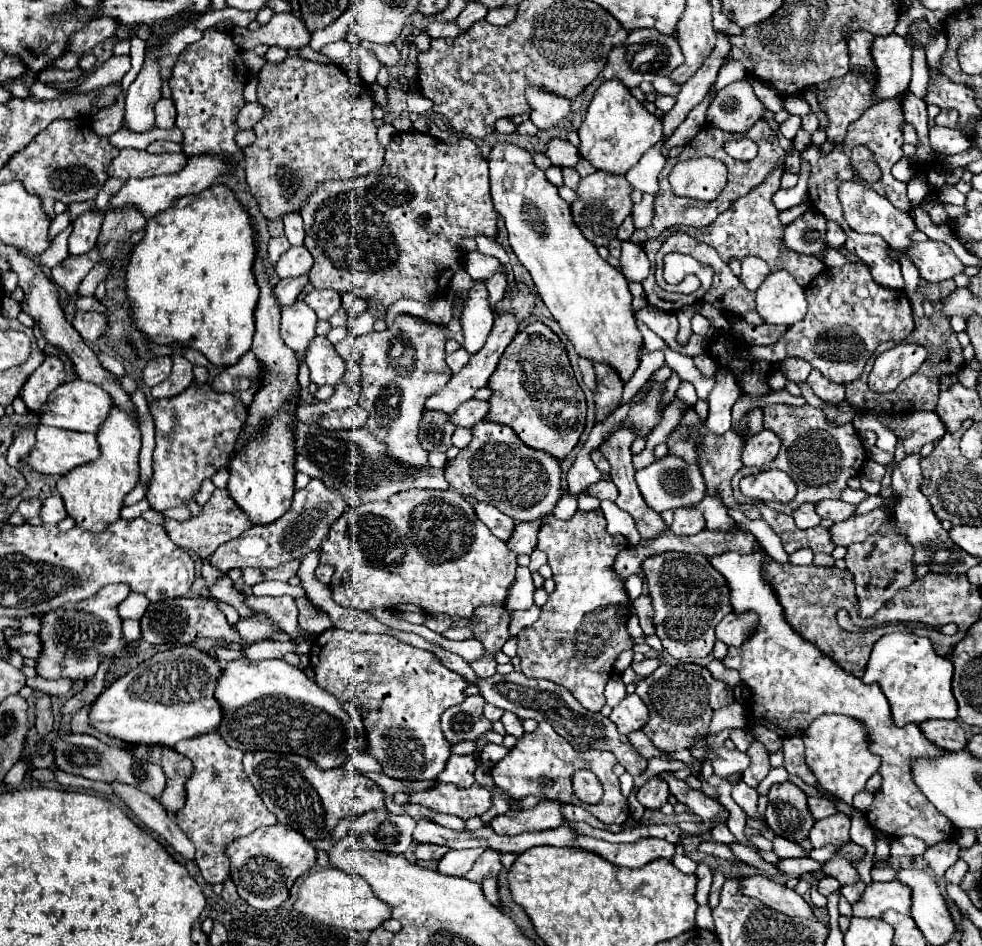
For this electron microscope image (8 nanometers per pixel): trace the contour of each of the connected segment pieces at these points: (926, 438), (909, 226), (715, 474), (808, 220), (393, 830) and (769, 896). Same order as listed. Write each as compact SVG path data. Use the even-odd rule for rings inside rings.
M917 410L905 422L899 418L891 420L891 430L905 440L905 450L919 452L923 444L935 442L945 434L945 424L935 412Z
M845 182L845 184L841 184L839 186L839 200L843 204L845 220L853 230L879 234L899 254L907 252L905 248L911 244L911 234L915 232L915 222L913 222L913 218L909 214L903 214L901 210L897 210L885 196L879 196L875 190L871 190L869 186L863 186L861 182Z
M691 408L691 410L681 418L681 424L671 432L673 438L685 438L685 436L687 436L687 430L689 430L691 426L695 426L697 432L699 432L699 438L697 438L697 440L701 442L701 450L699 450L699 456L701 456L701 472L703 472L707 490L709 490L709 492L719 490L723 502L725 502L725 505L729 506L729 508L735 508L735 510L739 510L739 512L749 510L749 504L739 504L739 502L735 502L735 498L733 498L733 488L731 488L731 478L735 476L737 470L743 468L743 462L741 462L741 436L737 436L737 434L731 432L731 430L725 432L725 436L717 436L717 434L709 432L709 430L705 428L705 424L699 420L699 416L697 416L697 414L693 412L693 408Z
M807 210L795 222L785 226L783 244L799 254L817 256L825 248L825 218L817 210Z
M387 810L363 814L353 822L353 830L365 848L387 854L405 854L413 844L413 828L411 816L395 816Z
M747 876L741 882L741 890L745 896L757 898L763 904L767 904L769 908L785 914L785 916L799 916L805 920L815 918L813 908L791 888L767 878L767 876Z

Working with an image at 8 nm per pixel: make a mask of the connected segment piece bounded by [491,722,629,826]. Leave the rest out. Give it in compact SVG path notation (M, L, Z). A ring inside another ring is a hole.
M541 722L535 732L523 734L519 738L517 746L511 748L511 752L491 768L491 776L493 776L493 782L501 790L505 790L509 794L509 798L513 798L513 800L521 800L525 796L561 800L561 802L585 808L595 818L599 818L601 822L611 826L611 824L623 824L629 818L629 806L621 794L619 778L613 774L615 764L617 764L617 758L615 758L615 754L609 754L609 752L593 749L584 753L575 752L573 746L569 746L569 742L565 742L565 738L561 738L547 722ZM579 768L589 768L601 780L603 790L605 790L601 804L585 804L573 794L571 776Z

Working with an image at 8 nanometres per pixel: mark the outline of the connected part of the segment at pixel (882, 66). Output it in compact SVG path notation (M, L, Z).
M889 34L885 38L875 38L873 42L873 60L877 62L879 80L877 80L877 98L893 98L899 92L907 90L911 80L911 60L913 46L907 38Z

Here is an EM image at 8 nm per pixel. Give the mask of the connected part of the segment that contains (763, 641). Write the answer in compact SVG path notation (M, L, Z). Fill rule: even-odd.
M755 548L751 554L725 552L709 556L711 566L727 580L733 612L757 614L757 624L751 636L741 646L729 648L727 658L723 660L723 664L727 668L735 668L741 674L743 684L751 688L749 722L765 726L781 738L787 738L803 734L809 722L821 714L845 714L861 720L871 736L871 750L883 760L879 768L883 784L865 812L871 828L891 838L915 836L927 846L951 840L955 836L955 826L925 798L913 780L913 762L941 758L949 752L933 744L917 724L907 724L903 728L895 726L889 702L875 682L867 686L861 678L847 674L831 656L825 656L813 642L793 630L785 618L775 588L769 586L769 580L765 578L763 570L767 560L769 556L763 548Z

